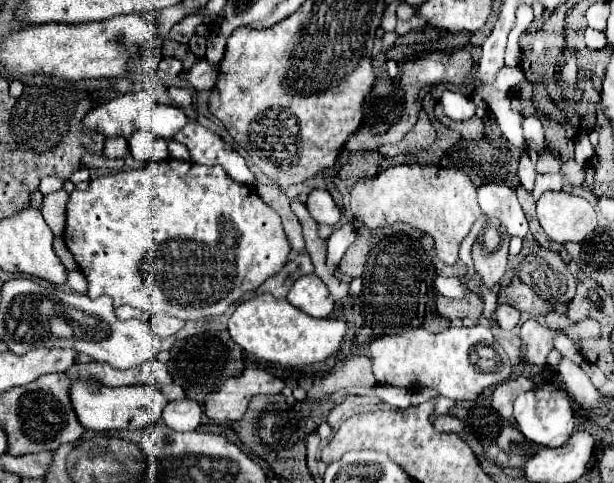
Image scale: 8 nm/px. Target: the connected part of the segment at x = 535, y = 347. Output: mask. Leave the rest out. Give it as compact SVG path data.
M529 319L521 327L521 339L527 343L527 353L523 355L523 361L543 367L549 351L553 349L553 337L557 331L541 325L535 319Z

